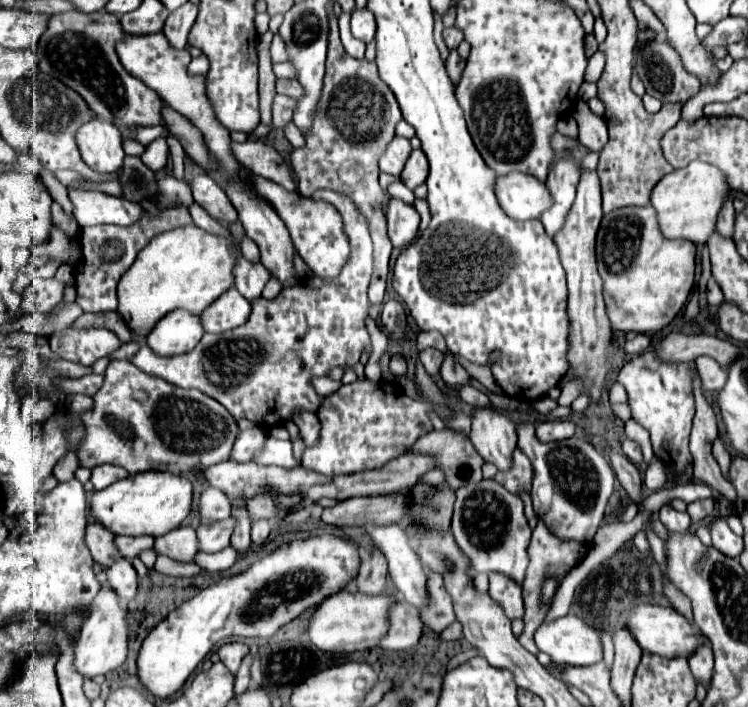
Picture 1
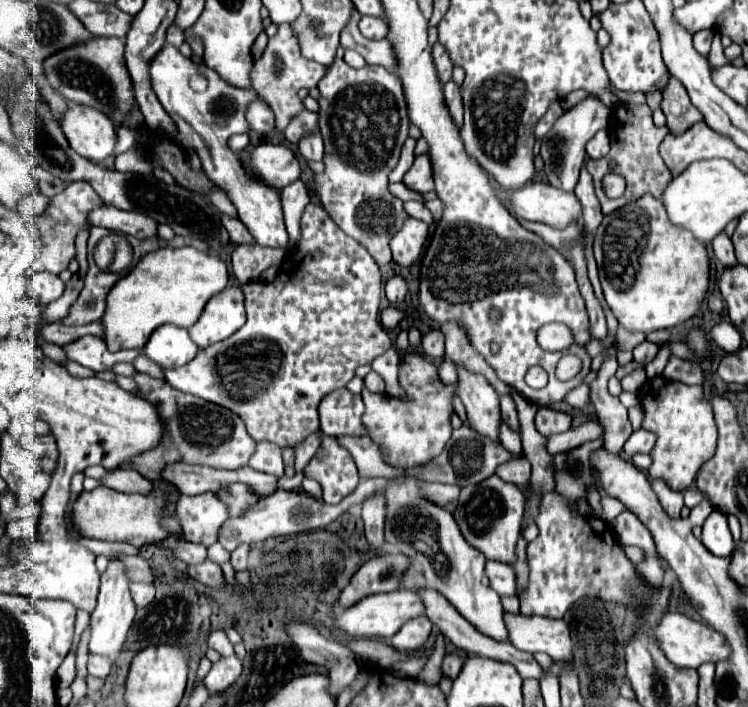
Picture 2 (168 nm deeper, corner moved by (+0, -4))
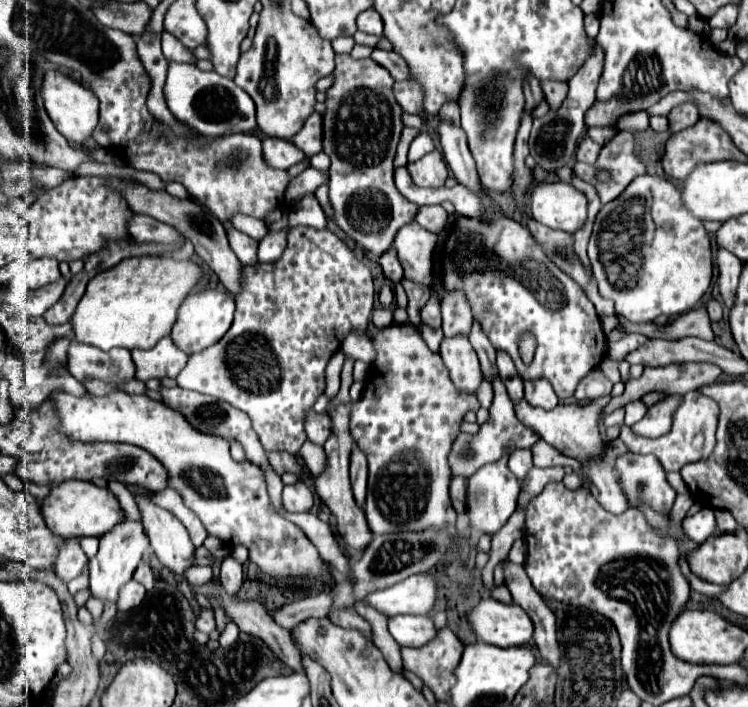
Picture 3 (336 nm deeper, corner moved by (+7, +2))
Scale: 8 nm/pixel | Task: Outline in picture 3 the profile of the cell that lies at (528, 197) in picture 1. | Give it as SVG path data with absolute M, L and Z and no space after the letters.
M537 183L529 189L531 217L551 229L575 233L587 219L587 199L573 185Z

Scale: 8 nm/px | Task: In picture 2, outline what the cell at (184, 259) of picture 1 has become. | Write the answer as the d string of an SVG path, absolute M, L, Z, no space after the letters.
M166 247L142 257L106 295L106 311L100 317L104 327L104 343L114 351L142 349L152 331L172 323L176 327L192 327L206 301L220 293L228 283L226 263L220 257L196 251L194 247Z

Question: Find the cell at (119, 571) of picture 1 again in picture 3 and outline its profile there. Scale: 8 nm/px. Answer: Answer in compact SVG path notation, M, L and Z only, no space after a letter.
M129 581L121 593L119 593L119 601L117 601L117 607L121 611L129 611L133 607L137 607L141 601L145 599L145 587L137 581Z

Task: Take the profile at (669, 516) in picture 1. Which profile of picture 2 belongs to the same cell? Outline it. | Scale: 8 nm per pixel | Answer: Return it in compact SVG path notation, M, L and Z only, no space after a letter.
M654 479L654 481L652 481L652 489L656 491L656 495L658 495L664 511L666 511L670 517L678 519L678 517L680 517L680 509L684 507L682 493L672 491L672 489L666 485L666 481L660 481L660 479Z

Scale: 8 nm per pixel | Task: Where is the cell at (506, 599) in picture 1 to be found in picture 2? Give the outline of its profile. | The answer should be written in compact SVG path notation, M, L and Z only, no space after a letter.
M486 561L486 575L490 579L490 587L498 595L516 595L516 577L510 565L500 561Z

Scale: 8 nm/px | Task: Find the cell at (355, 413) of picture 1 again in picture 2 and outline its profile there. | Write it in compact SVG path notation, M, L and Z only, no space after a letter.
M338 389L320 403L320 429L324 435L366 435L362 413L362 397L348 389Z

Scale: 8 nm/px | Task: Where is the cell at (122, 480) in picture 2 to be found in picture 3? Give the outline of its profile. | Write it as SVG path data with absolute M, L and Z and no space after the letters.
M135 493L133 497L141 511L141 523L151 549L165 567L183 575L183 571L193 565L193 545L187 529L177 521L177 517L173 517L173 513L149 501L149 495Z

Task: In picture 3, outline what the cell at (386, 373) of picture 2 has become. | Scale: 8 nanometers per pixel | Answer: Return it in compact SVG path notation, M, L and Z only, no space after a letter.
M351 333L341 343L341 349L345 355L351 355L355 361L360 360L368 365L375 361L375 345L371 339L365 337L365 333Z

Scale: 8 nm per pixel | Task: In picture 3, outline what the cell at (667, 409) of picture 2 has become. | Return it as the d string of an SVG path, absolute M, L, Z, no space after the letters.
M689 391L689 393L683 395L683 403L675 409L673 427L667 435L661 435L657 439L647 439L647 437L634 435L631 429L623 424L619 438L625 441L625 445L633 453L641 453L641 455L651 453L651 455L655 455L661 461L663 469L667 473L671 473L671 471L679 471L685 463L699 461L699 459L705 459L705 457L711 455L711 451L715 447L717 417L719 417L719 407L717 407L715 401L701 395L699 391Z

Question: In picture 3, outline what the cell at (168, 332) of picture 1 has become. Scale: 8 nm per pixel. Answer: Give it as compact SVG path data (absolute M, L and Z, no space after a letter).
M169 335L159 339L151 349L133 349L131 355L137 369L135 377L139 381L147 381L151 377L177 377L187 363L187 355L175 347L175 341Z

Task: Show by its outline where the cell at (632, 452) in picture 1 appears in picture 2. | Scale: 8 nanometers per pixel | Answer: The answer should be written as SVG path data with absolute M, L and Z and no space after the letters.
M638 429L630 435L630 439L624 443L624 453L632 457L634 453L650 453L656 443L656 435L648 429Z

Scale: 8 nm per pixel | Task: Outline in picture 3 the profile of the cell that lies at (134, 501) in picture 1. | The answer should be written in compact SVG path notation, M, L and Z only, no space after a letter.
M63 481L55 485L45 497L41 513L47 527L59 537L101 537L127 519L117 497L107 487L97 487L91 481Z

